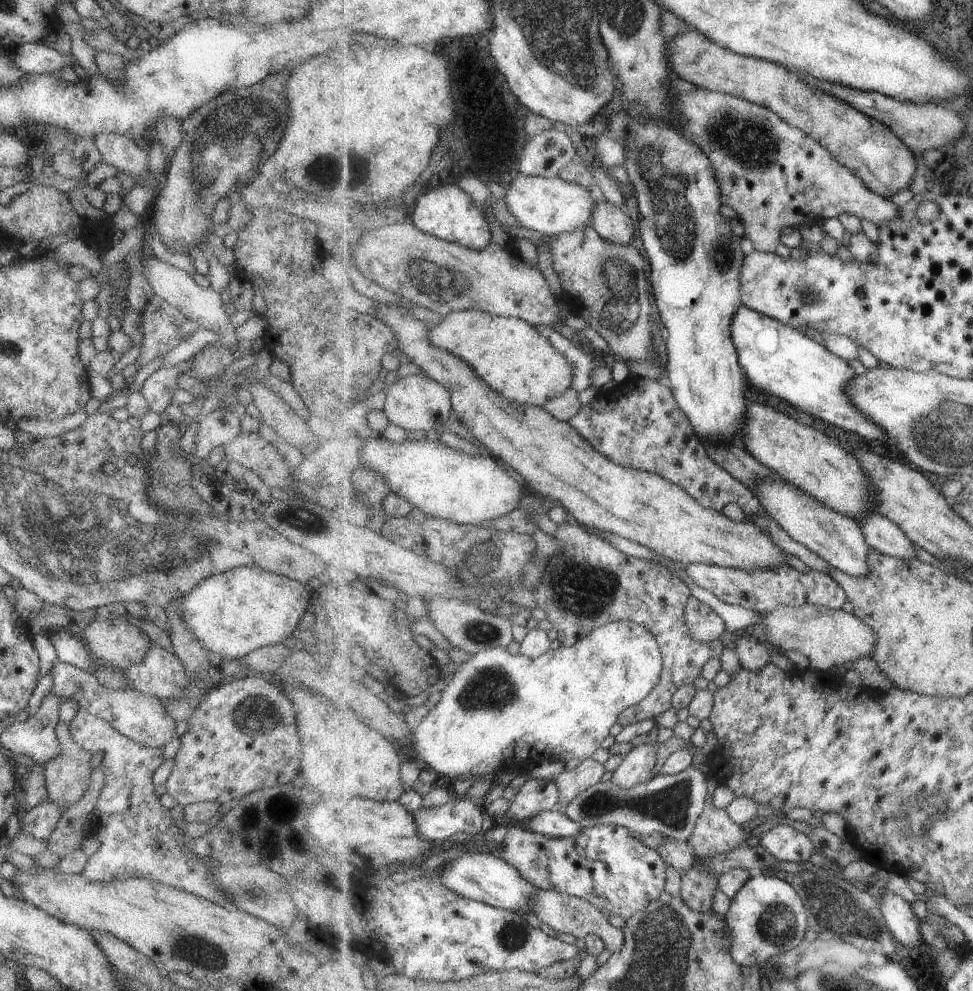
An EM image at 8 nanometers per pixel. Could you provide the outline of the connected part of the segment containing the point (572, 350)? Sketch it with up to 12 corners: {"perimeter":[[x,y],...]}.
{"perimeter":[[533,326],[573,366],[570,388],[591,387],[599,356],[584,352],[550,327]]}

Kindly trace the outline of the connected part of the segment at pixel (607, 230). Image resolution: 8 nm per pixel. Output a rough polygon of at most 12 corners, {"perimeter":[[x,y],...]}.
{"perimeter":[[600,195],[592,216],[598,234],[634,244],[633,218]]}

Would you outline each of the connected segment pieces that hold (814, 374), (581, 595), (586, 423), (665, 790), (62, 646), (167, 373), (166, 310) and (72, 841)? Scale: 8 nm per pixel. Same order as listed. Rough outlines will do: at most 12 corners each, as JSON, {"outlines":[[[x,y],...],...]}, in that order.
{"outlines":[[[744,305],[748,385],[887,443],[847,397],[856,375],[809,334]],[[573,520],[535,590],[565,647],[616,621],[664,659],[623,727],[655,719],[726,650],[695,641],[689,586]],[[629,373],[568,423],[703,507],[770,518],[670,387]],[[690,767],[631,789],[599,782],[561,810],[689,843],[708,802]],[[69,632],[47,633],[59,663],[95,673],[98,663]],[[189,359],[160,367],[144,380],[146,412],[161,412],[177,389],[177,375],[188,374]],[[156,295],[141,314],[141,368],[175,348],[185,320]],[[90,769],[83,797],[61,813],[47,838],[50,855],[80,848],[82,825],[92,815],[104,769]]]}

